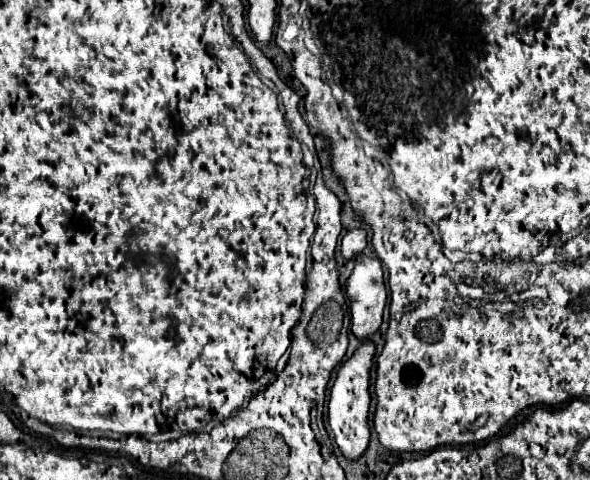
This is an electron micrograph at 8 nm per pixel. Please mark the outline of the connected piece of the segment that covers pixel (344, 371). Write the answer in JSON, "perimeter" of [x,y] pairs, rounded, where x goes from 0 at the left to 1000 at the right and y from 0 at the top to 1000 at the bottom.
{"perimeter":[[[617,710],[593,748],[586,748],[573,773],[573,785],[559,810],[559,865],[556,881],[566,898],[569,927],[576,944],[590,960],[603,960],[617,948],[624,935],[624,915],[627,915],[627,890],[624,890],[624,856],[627,856],[627,769],[634,756],[634,735],[637,719],[634,710]]]}

